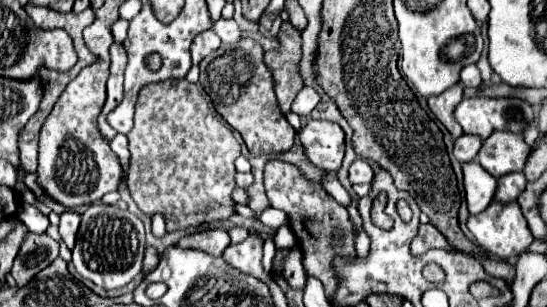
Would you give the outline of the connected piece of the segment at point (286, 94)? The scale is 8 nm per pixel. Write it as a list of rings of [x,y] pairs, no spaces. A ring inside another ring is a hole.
[[[284,22],[278,34],[280,48],[266,52],[264,62],[274,76],[274,90],[278,96],[280,110],[290,112],[296,94],[302,90],[302,78],[298,76],[300,62],[300,32],[292,24]]]

